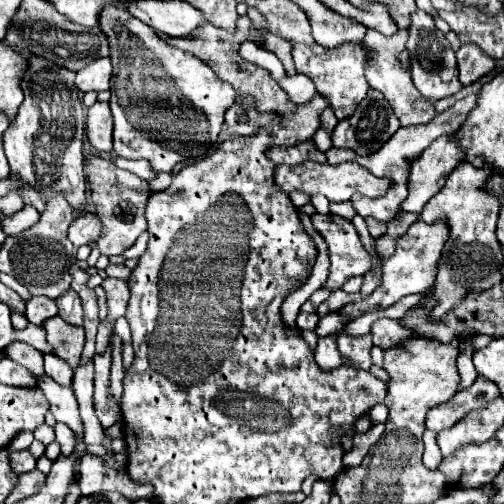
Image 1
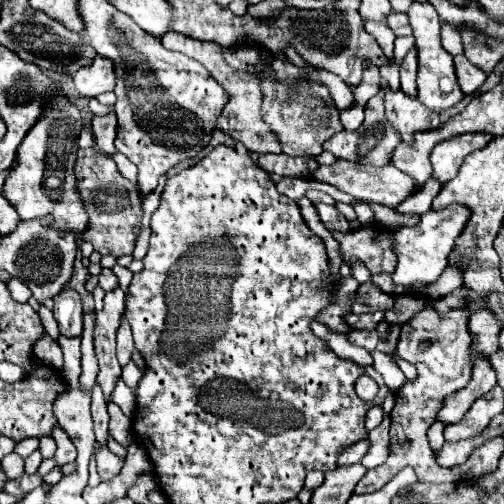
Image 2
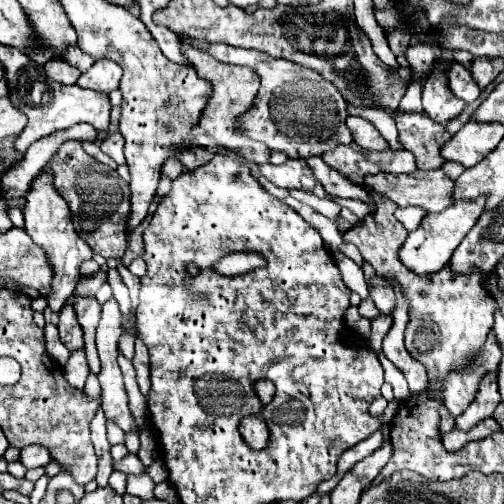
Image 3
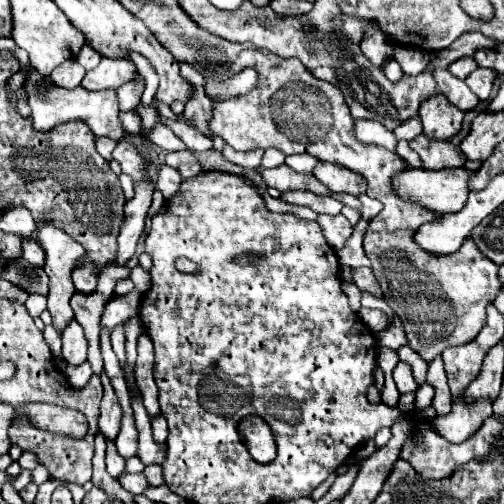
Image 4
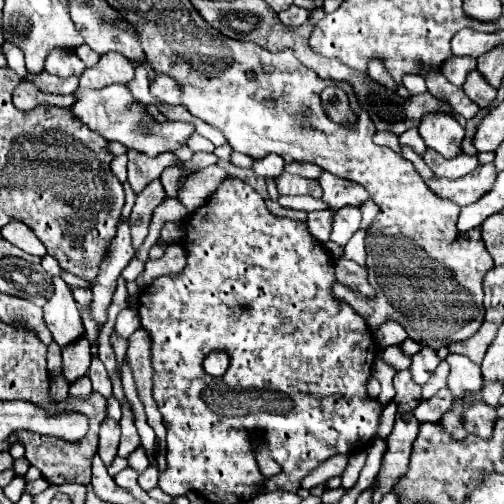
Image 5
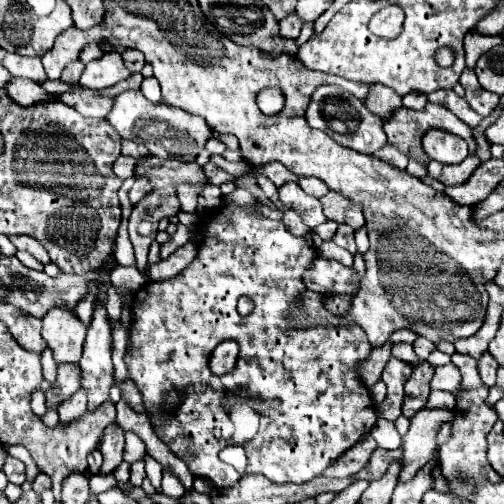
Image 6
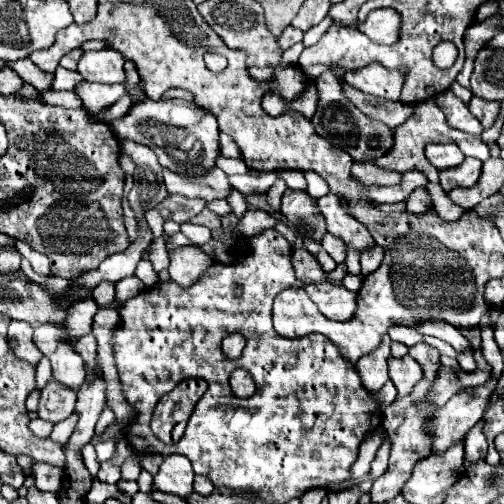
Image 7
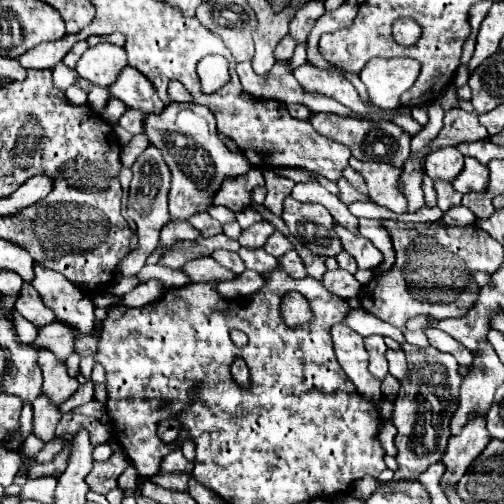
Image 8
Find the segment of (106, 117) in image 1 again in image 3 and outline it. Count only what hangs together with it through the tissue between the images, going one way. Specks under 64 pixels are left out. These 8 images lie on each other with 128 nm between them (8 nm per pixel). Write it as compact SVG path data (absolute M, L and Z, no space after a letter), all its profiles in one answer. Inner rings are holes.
M108 132L106 138L100 142L100 148L102 148L102 152L108 154L116 164L122 164L122 162L124 162L122 144L124 144L124 138L122 138L120 132Z

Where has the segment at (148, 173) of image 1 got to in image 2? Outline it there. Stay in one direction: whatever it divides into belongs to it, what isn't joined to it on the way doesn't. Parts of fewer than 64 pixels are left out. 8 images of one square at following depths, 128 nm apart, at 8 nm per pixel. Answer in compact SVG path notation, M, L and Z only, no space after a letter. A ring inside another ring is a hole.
M114 154L112 158L114 158L114 162L116 162L116 166L118 166L120 174L122 174L124 178L128 178L128 180L136 182L136 176L138 176L138 166L136 166L134 162L130 162L124 154Z

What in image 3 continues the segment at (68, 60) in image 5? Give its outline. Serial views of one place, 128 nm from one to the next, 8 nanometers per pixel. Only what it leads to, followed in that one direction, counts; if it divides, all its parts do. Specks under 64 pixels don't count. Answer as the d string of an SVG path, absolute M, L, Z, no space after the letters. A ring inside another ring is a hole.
M50 60L50 62L44 66L44 72L46 72L46 76L50 76L52 80L62 82L62 84L76 84L78 76L82 74L80 70L72 68L72 66L66 64L64 60Z

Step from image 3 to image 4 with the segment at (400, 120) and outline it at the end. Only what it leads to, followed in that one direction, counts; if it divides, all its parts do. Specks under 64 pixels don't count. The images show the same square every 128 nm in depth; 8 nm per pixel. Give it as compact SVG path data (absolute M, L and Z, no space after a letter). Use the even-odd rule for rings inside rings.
M424 132L408 142L410 148L420 156L422 168L442 170L442 168L460 168L464 158L458 154L458 148L450 140L432 140Z

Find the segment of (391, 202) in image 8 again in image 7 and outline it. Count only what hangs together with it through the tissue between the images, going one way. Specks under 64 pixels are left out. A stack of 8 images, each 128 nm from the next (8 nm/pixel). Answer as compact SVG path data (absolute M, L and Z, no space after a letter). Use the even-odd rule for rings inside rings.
M426 100L422 104L416 104L414 108L414 114L404 122L400 124L398 128L394 128L394 144L390 148L390 152L386 152L384 158L378 158L376 162L378 164L384 164L386 168L392 168L396 172L408 172L408 170L420 170L426 174L426 178L430 182L438 182L438 170L432 168L432 164L428 164L428 158L424 156L424 146L430 144L430 142L454 142L460 146L460 150L466 154L466 156L472 156L472 158L478 158L478 160L488 160L490 154L488 154L488 148L486 144L480 140L480 136L474 136L474 134L466 134L466 132L460 132L452 126L448 126L446 122L446 116L444 112L434 104L434 100Z

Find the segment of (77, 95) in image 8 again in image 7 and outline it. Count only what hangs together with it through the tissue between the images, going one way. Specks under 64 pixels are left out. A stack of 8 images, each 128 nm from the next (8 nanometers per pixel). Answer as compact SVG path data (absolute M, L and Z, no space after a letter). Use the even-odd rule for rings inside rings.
M40 92L42 104L52 104L52 106L62 106L62 108L82 108L82 100L74 92Z

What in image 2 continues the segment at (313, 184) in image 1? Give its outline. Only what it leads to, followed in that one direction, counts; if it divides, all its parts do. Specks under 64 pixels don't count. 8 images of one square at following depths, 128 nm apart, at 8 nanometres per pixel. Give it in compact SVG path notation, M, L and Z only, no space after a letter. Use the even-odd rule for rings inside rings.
M336 160L332 166L320 166L318 170L310 172L312 180L318 180L318 182L326 182L334 188L338 188L340 192L346 192L358 200L364 200L364 202L376 202L376 204L382 204L382 206L388 206L388 208L394 208L398 206L402 200L406 200L406 196L412 192L414 188L414 180L406 174L402 174L398 168L394 166L382 166L382 168L376 168L376 166L364 166L364 164L352 164L348 160Z

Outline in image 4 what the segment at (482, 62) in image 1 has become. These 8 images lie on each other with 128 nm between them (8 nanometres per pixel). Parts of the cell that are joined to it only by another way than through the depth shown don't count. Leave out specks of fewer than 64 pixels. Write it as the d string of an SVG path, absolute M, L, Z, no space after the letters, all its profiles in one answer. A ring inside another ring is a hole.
M436 70L436 84L438 92L442 92L454 106L458 106L464 112L476 108L476 104L480 102L476 94L464 84L464 80L456 78L450 70Z

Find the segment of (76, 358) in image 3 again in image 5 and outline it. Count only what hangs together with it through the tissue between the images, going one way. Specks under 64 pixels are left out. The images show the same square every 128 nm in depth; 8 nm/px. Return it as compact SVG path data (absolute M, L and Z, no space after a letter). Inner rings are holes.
M82 376L78 378L76 382L70 384L70 396L76 396L76 398L88 398L92 392L92 384L88 380L88 376Z

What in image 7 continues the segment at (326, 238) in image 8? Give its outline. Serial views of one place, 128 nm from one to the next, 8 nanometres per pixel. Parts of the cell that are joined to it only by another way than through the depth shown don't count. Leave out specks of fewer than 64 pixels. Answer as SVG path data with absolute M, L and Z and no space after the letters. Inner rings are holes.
M286 190L282 196L280 210L288 218L288 222L296 228L298 236L310 236L314 240L322 240L322 234L326 232L324 216L320 216L316 200L310 198L306 192Z

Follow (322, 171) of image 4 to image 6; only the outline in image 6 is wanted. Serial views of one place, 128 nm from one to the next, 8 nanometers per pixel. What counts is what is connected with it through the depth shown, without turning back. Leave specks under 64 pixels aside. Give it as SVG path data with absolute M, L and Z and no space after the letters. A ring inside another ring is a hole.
M332 190L326 196L322 196L320 202L324 206L326 218L332 218L336 222L346 222L352 228L360 228L364 224L360 202L354 202L354 200L346 198L344 194L332 192Z

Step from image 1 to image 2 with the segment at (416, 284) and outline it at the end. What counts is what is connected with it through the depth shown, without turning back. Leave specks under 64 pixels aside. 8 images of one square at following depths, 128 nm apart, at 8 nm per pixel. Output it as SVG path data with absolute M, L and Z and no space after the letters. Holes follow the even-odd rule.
M450 204L440 212L426 212L420 216L416 226L402 226L392 232L394 238L394 254L398 258L396 270L392 272L394 284L402 284L406 288L414 288L416 284L436 282L448 264L448 254L460 228L464 228L464 220L468 220L468 210L460 208L460 204Z

